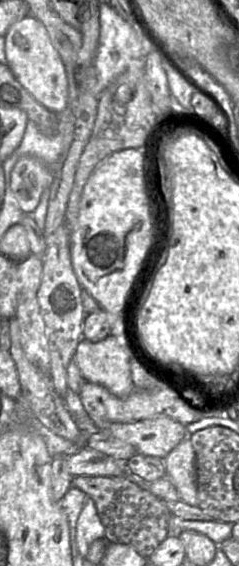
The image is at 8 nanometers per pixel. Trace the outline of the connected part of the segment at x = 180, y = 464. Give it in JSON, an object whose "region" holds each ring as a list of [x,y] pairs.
{"region":[[[188,437],[169,452],[164,458],[164,465],[180,500],[198,506],[196,456]]]}

